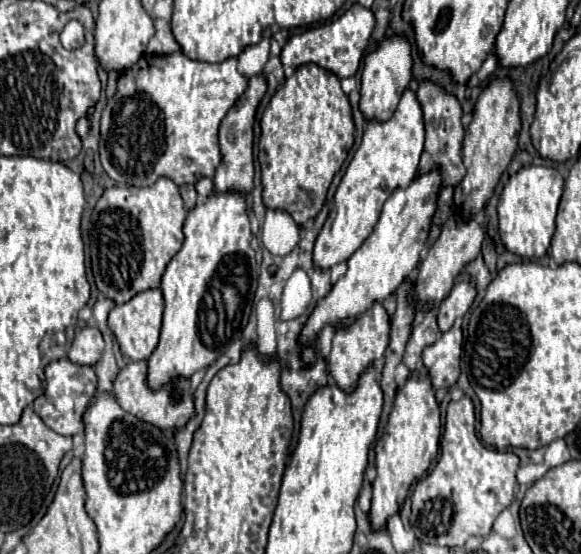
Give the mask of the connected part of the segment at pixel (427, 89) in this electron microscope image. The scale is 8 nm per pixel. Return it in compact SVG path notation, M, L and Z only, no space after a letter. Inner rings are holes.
M430 81L420 83L416 97L422 107L424 129L426 129L424 153L420 157L416 175L424 175L426 171L434 171L434 167L438 167L438 171L442 171L442 187L456 187L466 173L466 169L462 165L462 139L464 139L464 129L460 123L462 109L460 109L456 97L448 95L444 89L440 89L438 85L434 85Z

